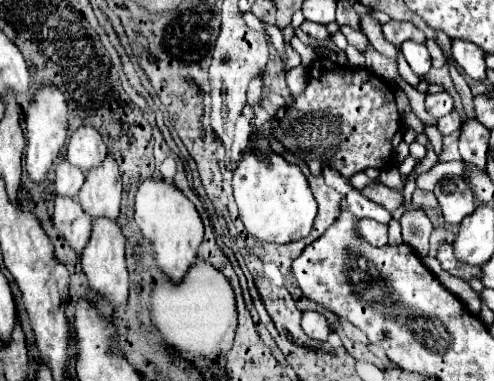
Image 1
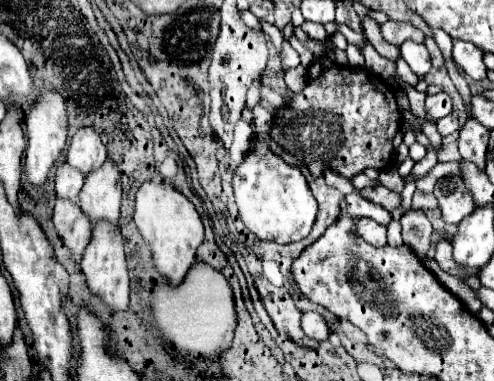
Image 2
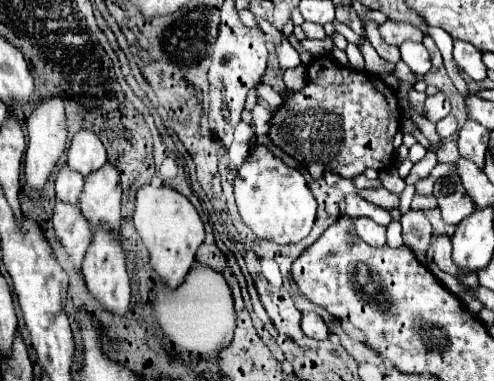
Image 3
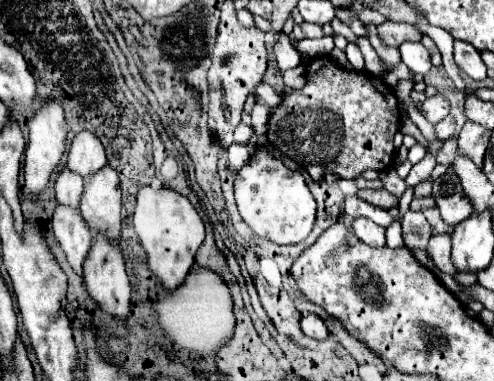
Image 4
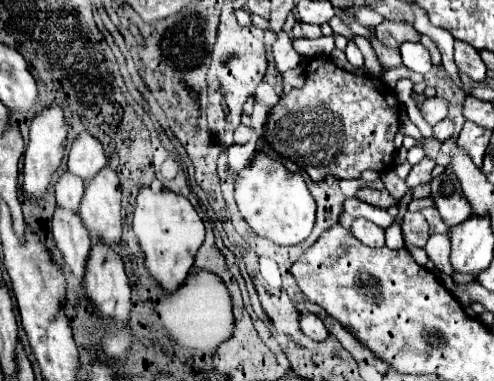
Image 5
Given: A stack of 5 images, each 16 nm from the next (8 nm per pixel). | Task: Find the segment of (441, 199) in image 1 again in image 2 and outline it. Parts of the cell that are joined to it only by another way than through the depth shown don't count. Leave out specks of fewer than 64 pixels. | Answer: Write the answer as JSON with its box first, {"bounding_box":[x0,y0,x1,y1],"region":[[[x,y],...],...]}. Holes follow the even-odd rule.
{"bounding_box":[434,174,474,224],"region":[[[458,174],[440,178],[434,186],[434,196],[438,198],[438,206],[446,224],[460,224],[460,220],[474,212],[472,196],[464,192],[464,184]]]}

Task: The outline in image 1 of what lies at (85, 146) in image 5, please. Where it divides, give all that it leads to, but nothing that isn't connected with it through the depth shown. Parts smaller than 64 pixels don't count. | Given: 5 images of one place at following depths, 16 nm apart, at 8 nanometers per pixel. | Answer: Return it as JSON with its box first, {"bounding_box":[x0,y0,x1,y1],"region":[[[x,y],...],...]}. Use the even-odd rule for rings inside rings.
{"bounding_box":[66,126,106,172],"region":[[[82,126],[74,132],[74,136],[68,142],[68,152],[66,152],[66,160],[80,168],[82,172],[88,172],[92,168],[96,168],[98,164],[104,162],[106,156],[106,146],[100,138],[100,134],[92,128],[92,126]]]}

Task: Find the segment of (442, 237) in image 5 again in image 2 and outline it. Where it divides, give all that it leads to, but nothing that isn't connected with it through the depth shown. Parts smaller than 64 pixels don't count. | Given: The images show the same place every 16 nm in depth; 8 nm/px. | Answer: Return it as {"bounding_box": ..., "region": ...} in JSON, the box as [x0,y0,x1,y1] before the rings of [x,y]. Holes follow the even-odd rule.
{"bounding_box":[434,238,478,276],"region":[[[440,238],[434,244],[434,260],[438,262],[438,266],[452,274],[452,276],[470,276],[470,274],[478,274],[478,272],[464,272],[464,268],[456,268],[456,262],[452,260],[452,244],[446,238]]]}

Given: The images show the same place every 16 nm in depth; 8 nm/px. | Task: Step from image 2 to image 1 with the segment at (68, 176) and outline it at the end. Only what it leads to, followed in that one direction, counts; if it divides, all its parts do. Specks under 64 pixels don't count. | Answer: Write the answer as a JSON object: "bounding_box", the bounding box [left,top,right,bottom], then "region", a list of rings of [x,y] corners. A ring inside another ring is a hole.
{"bounding_box":[54,160,84,200],"region":[[[62,160],[56,166],[56,180],[54,182],[56,182],[56,194],[76,200],[82,184],[84,184],[84,174],[78,168],[72,168],[66,160]]]}

